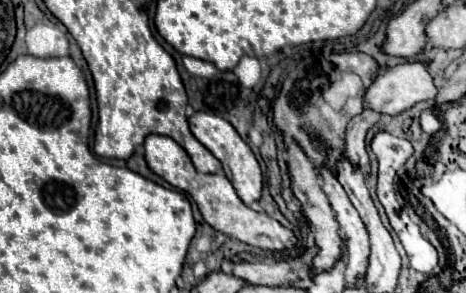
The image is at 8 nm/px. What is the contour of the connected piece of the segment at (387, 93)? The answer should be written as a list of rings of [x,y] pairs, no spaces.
[[[402,63],[396,65],[376,77],[376,81],[366,89],[364,101],[370,109],[384,113],[384,115],[400,115],[402,111],[410,109],[412,105],[420,101],[428,101],[436,97],[436,87],[432,83],[432,75],[428,73],[428,67],[422,63]]]

